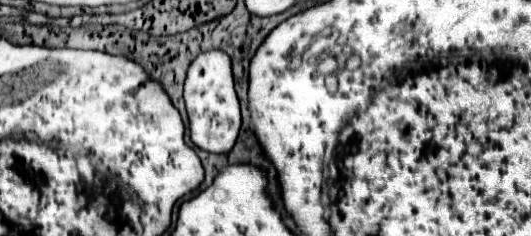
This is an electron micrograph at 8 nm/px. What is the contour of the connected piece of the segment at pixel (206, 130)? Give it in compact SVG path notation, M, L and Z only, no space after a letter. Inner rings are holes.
M207 50L201 52L187 70L185 78L185 106L189 116L189 136L195 146L213 154L227 154L239 134L241 128L241 112L239 100L233 88L231 74L231 58L223 50Z

